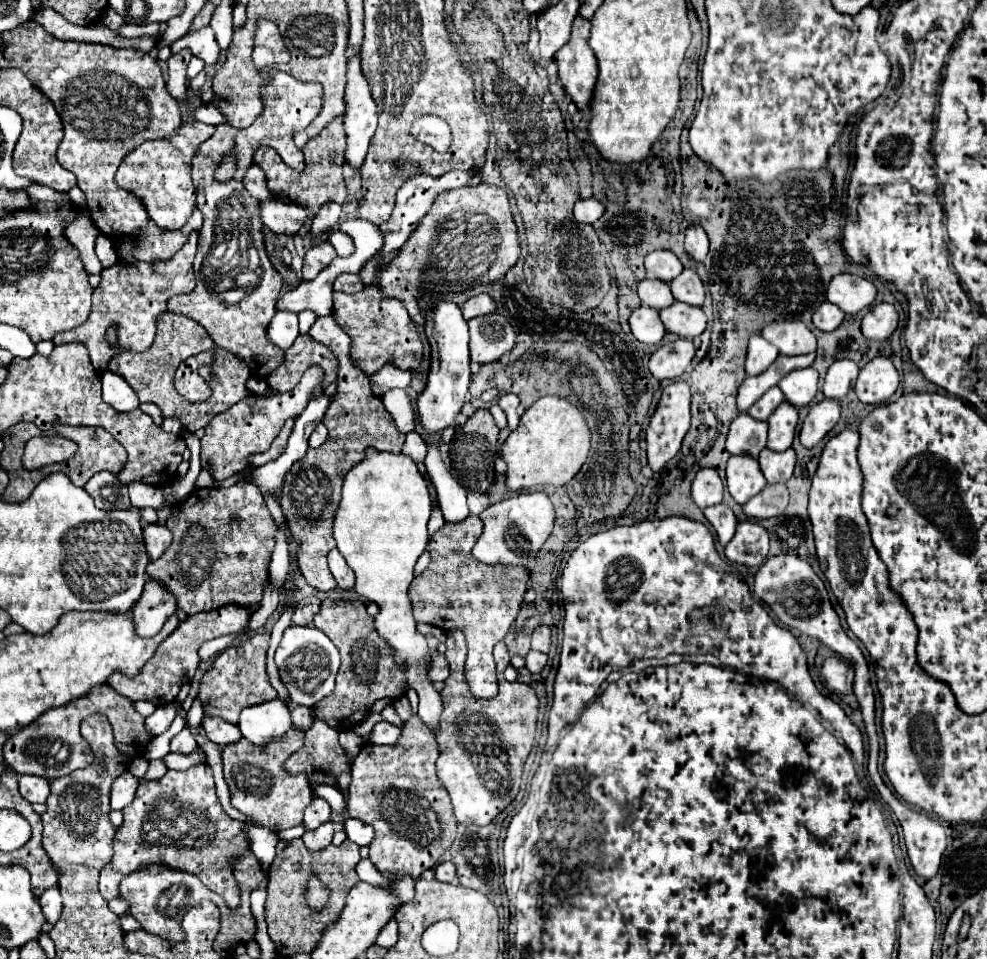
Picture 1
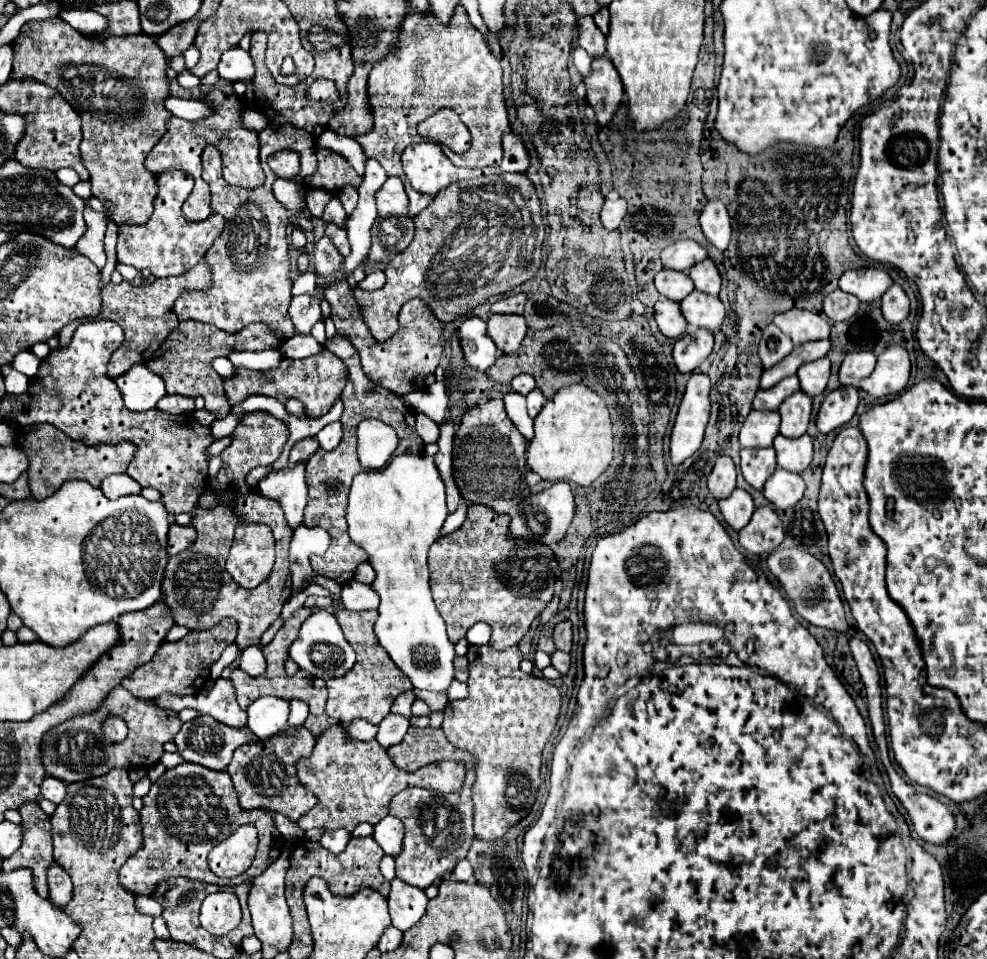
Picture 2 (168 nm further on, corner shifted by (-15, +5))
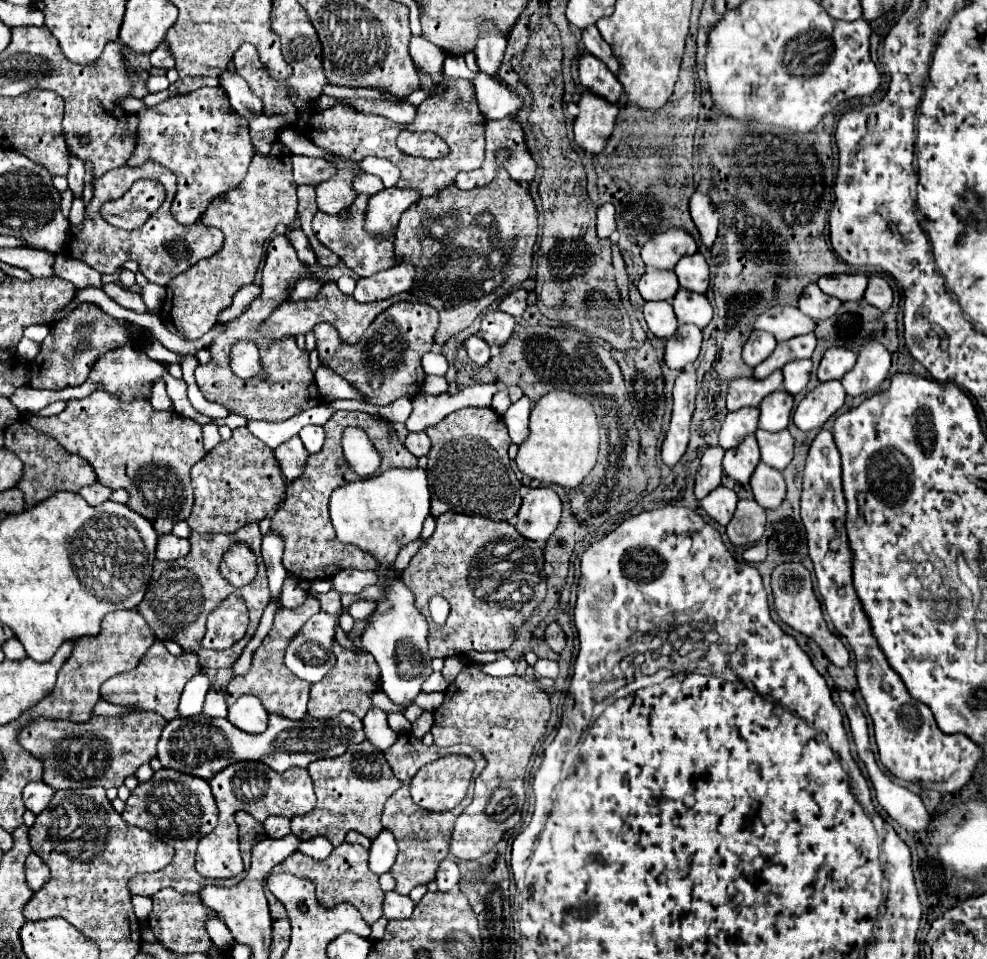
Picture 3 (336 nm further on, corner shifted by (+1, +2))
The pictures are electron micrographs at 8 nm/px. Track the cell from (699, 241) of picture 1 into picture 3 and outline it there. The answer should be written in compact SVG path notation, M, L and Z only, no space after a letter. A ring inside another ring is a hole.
M694 192L690 198L690 214L692 214L696 228L700 230L702 242L710 248L714 244L716 232L718 232L718 222L720 222L718 210L712 206L712 200L706 194Z

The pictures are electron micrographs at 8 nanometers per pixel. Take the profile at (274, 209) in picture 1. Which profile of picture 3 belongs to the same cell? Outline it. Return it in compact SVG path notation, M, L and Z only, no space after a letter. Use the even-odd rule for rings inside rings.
M358 194L358 198L352 202L352 206L348 208L348 218L340 218L340 216L330 216L324 212L318 212L314 216L312 222L312 230L316 234L316 238L330 248L334 254L338 254L342 258L342 262L354 270L360 278L372 276L380 270L388 270L396 264L400 264L400 258L394 252L394 232L392 236L372 236L372 232L368 232L364 228L364 214L368 208L368 196L366 194Z

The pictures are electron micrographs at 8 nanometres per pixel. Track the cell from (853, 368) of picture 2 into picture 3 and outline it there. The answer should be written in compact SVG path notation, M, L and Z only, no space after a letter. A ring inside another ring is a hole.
M830 348L822 356L822 362L818 366L818 380L840 380L852 366L856 364L856 354L848 352L848 348Z

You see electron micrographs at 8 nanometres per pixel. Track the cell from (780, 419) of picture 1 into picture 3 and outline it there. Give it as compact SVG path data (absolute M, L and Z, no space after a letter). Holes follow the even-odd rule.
M784 390L772 392L772 396L766 396L760 402L760 422L758 428L768 432L780 432L788 426L790 414L792 414L792 396Z

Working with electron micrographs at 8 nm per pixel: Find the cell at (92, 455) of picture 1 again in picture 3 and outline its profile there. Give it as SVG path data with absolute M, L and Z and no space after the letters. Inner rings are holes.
M16 420L12 426L4 430L4 434L6 434L4 446L24 462L24 478L20 480L18 488L24 492L28 506L36 506L44 502L54 492L60 490L78 492L82 486L90 486L96 482L96 474L92 472L90 464L84 458L64 452L64 448L60 448L60 444L52 436L46 436L44 432L36 432L24 420Z

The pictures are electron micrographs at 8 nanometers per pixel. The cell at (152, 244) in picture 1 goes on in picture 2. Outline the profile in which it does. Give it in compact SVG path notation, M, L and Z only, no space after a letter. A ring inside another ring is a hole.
M168 169L160 173L156 181L160 193L156 197L154 215L148 219L148 223L138 227L122 225L118 229L118 261L136 269L149 269L157 278L179 276L194 267L198 259L208 251L208 247L224 227L224 217L212 213L200 223L184 219L181 206L193 189L194 180L183 171Z

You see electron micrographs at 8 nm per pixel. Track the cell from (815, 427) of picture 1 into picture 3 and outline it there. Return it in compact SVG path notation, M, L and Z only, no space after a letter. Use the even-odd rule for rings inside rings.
M840 380L820 382L814 390L810 390L804 396L804 400L794 410L794 416L792 416L794 424L804 432L822 428L822 424L842 408L844 398L846 398L846 392Z

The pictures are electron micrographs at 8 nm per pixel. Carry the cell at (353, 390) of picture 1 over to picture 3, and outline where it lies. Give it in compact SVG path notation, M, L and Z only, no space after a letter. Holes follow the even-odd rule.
M340 410L340 412L332 414L332 418L324 424L324 430L326 430L324 448L308 458L304 474L298 480L288 482L286 502L270 520L270 530L280 532L280 536L284 536L284 556L282 556L284 568L290 570L298 580L304 580L304 582L332 580L332 576L336 576L336 572L346 570L346 568L356 568L356 570L376 570L378 568L376 560L372 560L372 556L368 556L368 552L364 552L356 546L344 544L336 538L336 532L334 532L334 526L330 522L330 514L328 514L330 492L360 478L356 472L352 472L348 468L344 452L342 452L342 444L340 444L342 432L348 426L362 428L364 432L380 432L382 470L416 468L418 466L416 456L412 456L400 444L396 432L384 420L374 420L370 414L364 414L364 412Z

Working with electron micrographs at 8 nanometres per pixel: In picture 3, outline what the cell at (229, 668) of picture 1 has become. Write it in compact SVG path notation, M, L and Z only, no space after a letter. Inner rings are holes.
M308 596L306 602L300 608L278 608L276 616L274 616L274 626L268 632L268 636L262 640L260 648L254 652L254 660L252 666L246 674L236 676L228 690L226 690L226 702L228 706L232 706L240 696L244 694L252 694L258 696L264 704L264 708L270 714L278 714L290 720L300 720L306 716L306 702L308 702L308 694L310 694L310 684L300 680L298 676L294 676L292 672L288 672L288 668L284 666L284 652L288 648L288 644L292 642L292 636L296 636L296 632L300 632L300 628L306 624L306 620L310 616L314 616L316 612L320 612L320 602L316 596Z

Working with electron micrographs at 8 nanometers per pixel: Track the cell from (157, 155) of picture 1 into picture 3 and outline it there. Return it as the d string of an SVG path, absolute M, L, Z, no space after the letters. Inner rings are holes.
M200 88L196 92L188 94L176 94L166 98L154 108L144 108L138 112L138 128L136 128L136 148L132 156L128 158L128 166L140 166L146 160L156 160L158 164L170 168L178 176L178 192L172 202L172 216L184 224L196 224L202 216L202 212L208 208L208 204L232 190L244 180L248 164L252 160L252 142L248 136L248 124L236 116L232 106L228 104L228 96L224 88Z

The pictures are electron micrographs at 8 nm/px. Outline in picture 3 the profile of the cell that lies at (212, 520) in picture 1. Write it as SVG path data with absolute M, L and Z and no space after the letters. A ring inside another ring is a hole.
M256 522L246 524L236 534L198 534L198 532L192 532L192 536L190 536L192 550L190 550L188 556L172 560L172 562L156 560L154 562L154 574L152 574L152 580L148 584L146 596L136 608L144 616L148 626L152 628L154 638L156 640L172 640L172 642L180 644L186 652L196 652L202 668L214 668L214 670L230 668L240 658L244 646L250 642L248 636L252 638L256 634L262 612L264 612L264 608L268 606L268 600L270 600L266 568L264 568L264 560L260 556L260 540L262 540L262 536L260 536L260 530L258 530ZM234 542L246 542L248 548L256 554L258 574L252 580L252 584L248 584L244 588L232 588L232 584L228 584L228 580L224 580L224 576L220 576L222 554ZM232 592L236 592L238 596L242 596L246 600L246 606L248 606L248 612L250 612L248 636L244 636L240 642L236 642L228 650L204 650L200 646L200 642L204 638L206 616L210 614L210 610L214 610Z

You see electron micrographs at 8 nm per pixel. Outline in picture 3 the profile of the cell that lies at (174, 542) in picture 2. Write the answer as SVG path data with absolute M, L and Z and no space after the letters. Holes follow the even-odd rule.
M162 534L158 538L158 548L156 548L156 558L158 560L176 560L180 556L186 556L190 552L190 542L184 538L178 538L174 534Z

